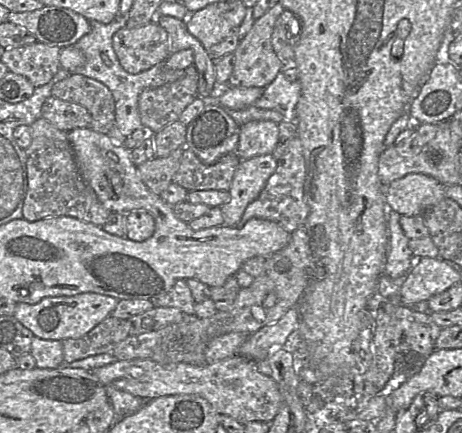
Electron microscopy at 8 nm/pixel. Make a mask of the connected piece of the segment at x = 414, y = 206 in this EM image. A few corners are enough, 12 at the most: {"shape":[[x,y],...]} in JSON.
{"shape":[[427,174],[385,186],[390,211],[424,215],[446,186]]}

